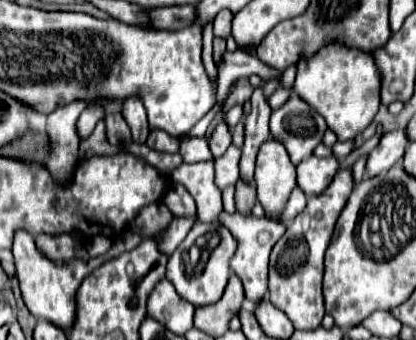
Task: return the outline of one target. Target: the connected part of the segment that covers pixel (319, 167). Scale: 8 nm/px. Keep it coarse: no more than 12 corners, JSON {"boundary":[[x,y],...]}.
{"boundary":[[310,156],[298,166],[298,186],[316,196],[338,172],[334,156]]}

